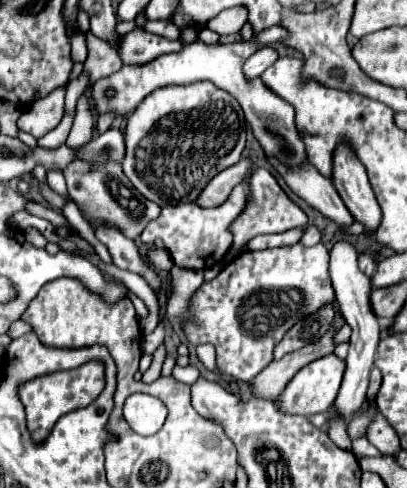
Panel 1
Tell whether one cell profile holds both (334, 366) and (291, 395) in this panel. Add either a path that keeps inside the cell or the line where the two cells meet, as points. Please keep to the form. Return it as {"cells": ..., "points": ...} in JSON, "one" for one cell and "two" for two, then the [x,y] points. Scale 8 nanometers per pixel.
{"cells":"one","points":[[328,366],[317,368],[307,380]]}

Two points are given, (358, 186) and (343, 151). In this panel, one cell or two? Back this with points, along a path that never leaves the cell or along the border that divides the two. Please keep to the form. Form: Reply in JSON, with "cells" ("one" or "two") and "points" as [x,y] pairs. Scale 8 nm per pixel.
{"cells":"one","points":[[355,170]]}

